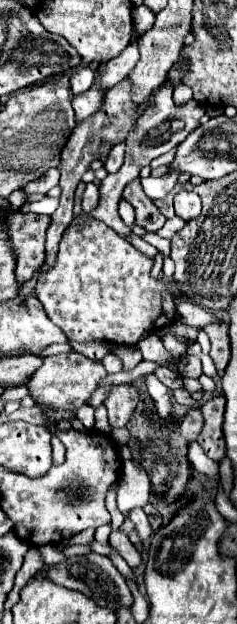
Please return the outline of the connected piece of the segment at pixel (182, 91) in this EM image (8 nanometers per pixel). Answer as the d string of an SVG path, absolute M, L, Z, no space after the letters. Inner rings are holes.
M180 84L176 86L173 92L173 99L177 105L185 104L187 101L193 99L193 91L190 87Z

